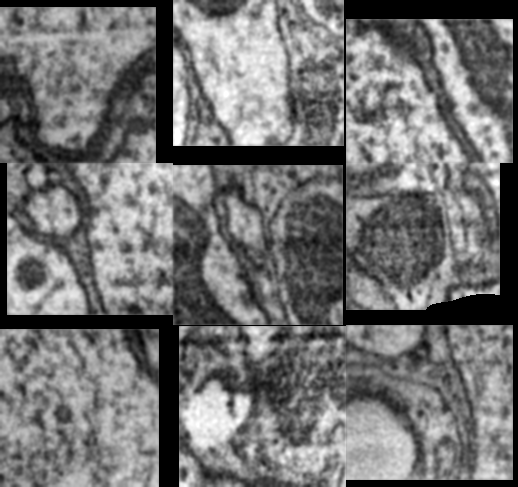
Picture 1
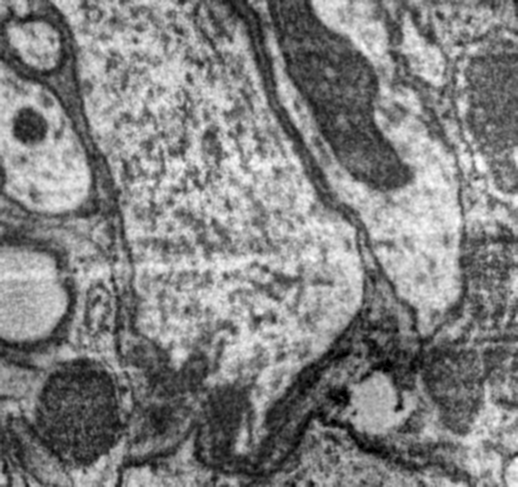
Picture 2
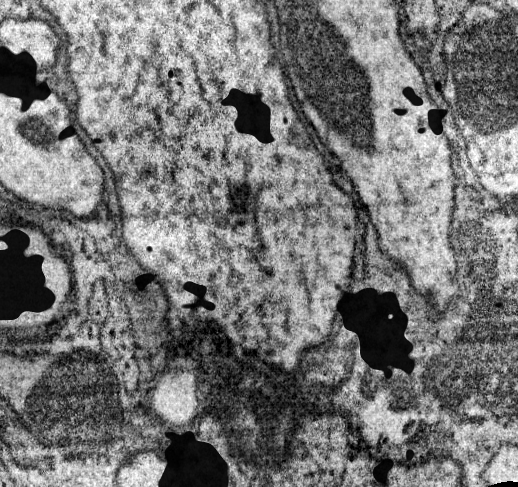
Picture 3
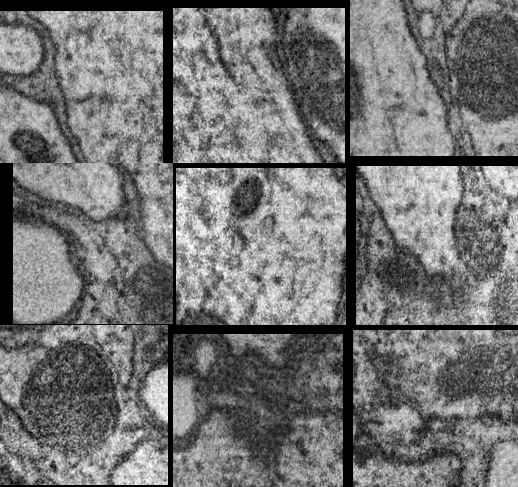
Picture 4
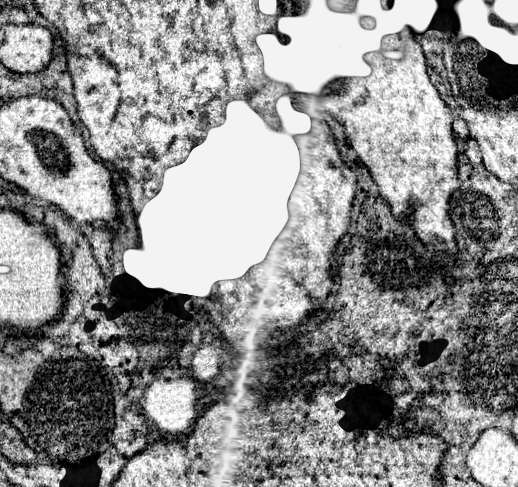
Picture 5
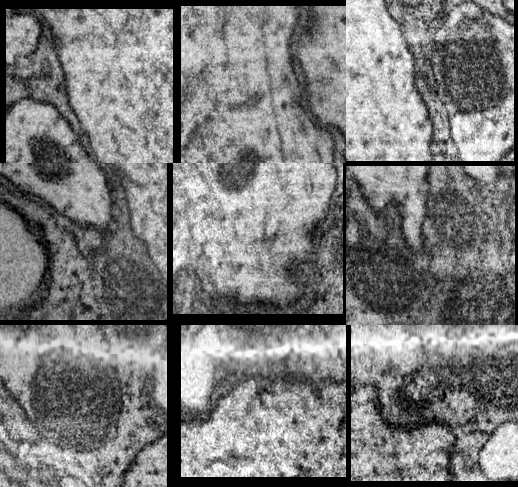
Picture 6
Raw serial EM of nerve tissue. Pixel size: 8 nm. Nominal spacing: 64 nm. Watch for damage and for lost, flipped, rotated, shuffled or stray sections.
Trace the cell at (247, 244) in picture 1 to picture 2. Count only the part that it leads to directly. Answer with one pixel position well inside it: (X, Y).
(425, 58)

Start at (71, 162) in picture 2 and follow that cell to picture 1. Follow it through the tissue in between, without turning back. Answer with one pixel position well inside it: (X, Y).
(45, 307)

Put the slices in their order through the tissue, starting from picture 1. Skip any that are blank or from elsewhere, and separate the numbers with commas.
1, 2, 3, 4, 5, 6

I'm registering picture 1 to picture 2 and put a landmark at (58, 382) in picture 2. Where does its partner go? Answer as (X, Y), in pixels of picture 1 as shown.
(384, 206)

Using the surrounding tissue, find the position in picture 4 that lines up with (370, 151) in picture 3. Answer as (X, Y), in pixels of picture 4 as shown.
(374, 144)

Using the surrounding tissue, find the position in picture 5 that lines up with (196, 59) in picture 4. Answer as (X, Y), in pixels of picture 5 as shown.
(192, 58)

